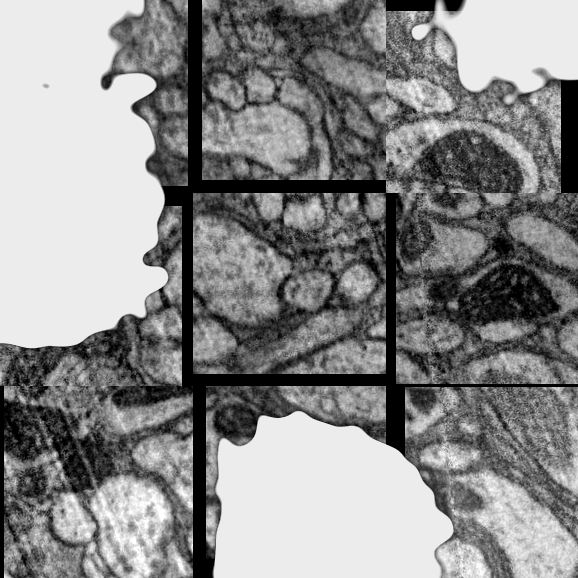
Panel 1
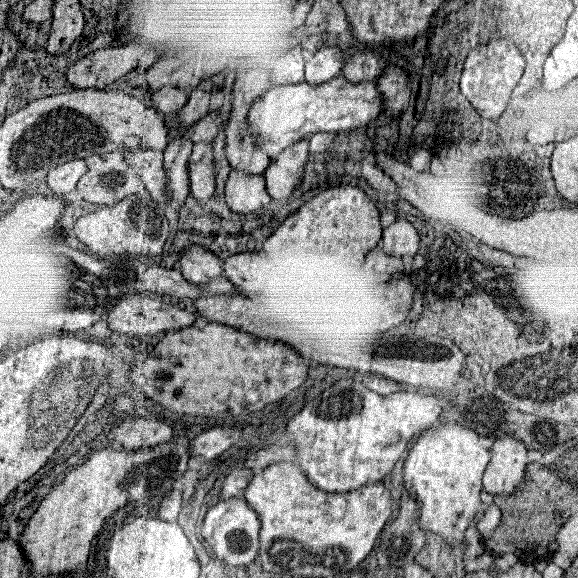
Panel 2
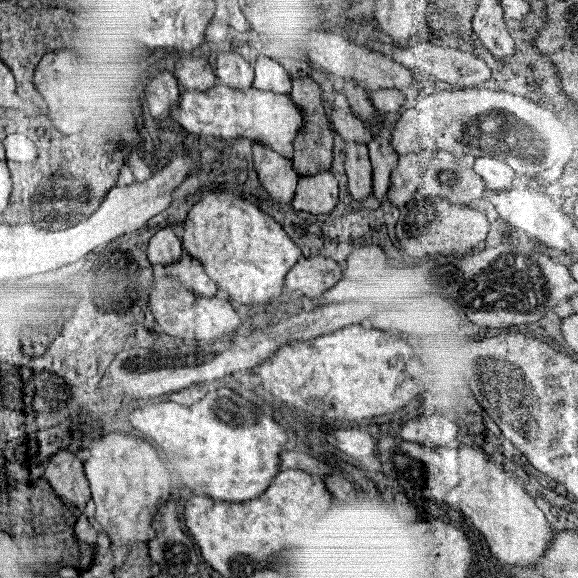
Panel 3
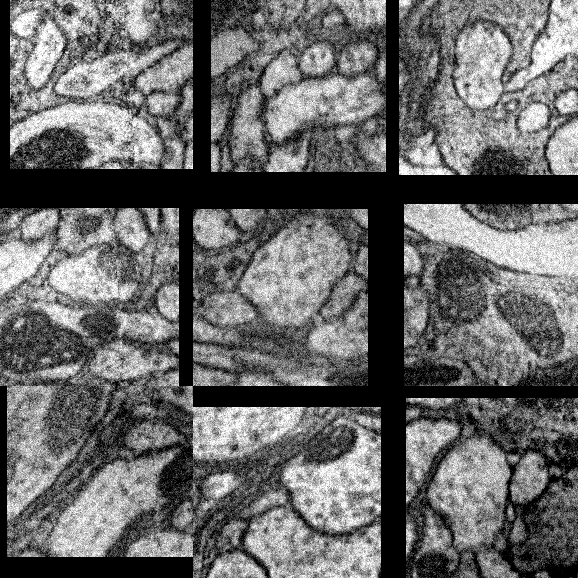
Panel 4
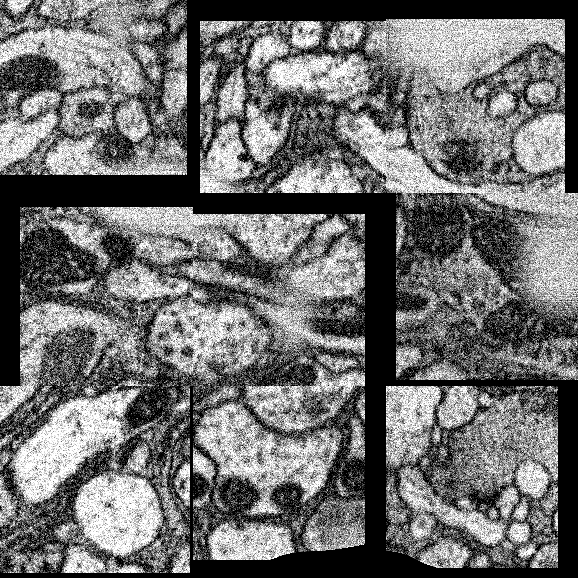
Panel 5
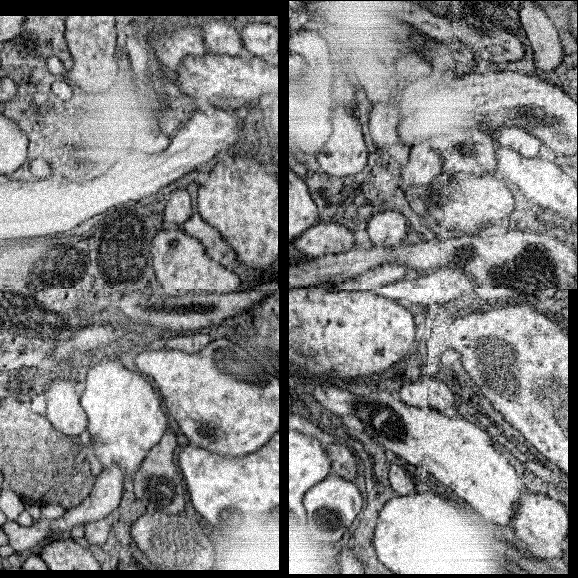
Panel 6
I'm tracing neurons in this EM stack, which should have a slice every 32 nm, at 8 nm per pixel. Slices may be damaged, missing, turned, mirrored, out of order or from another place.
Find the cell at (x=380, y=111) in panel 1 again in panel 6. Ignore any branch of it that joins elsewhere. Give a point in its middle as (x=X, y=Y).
(x=410, y=68)

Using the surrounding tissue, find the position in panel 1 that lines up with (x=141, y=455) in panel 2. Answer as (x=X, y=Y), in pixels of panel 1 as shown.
(x=450, y=474)

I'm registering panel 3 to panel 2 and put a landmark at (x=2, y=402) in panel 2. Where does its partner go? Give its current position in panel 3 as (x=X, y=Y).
(x=568, y=398)

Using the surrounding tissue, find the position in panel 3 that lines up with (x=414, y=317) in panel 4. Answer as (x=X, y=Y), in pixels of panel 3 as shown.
(x=162, y=303)

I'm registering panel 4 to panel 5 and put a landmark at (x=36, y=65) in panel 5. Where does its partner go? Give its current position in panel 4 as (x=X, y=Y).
(x=57, y=143)

